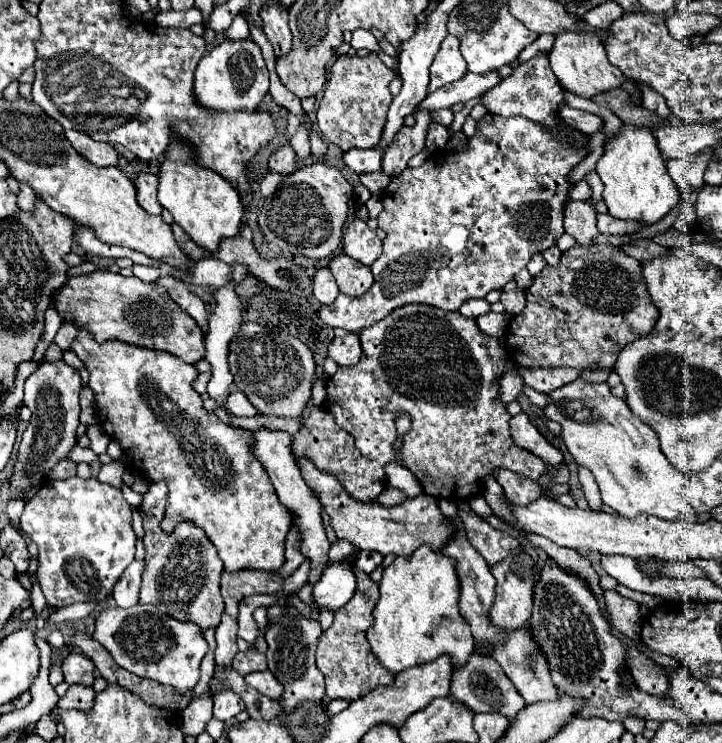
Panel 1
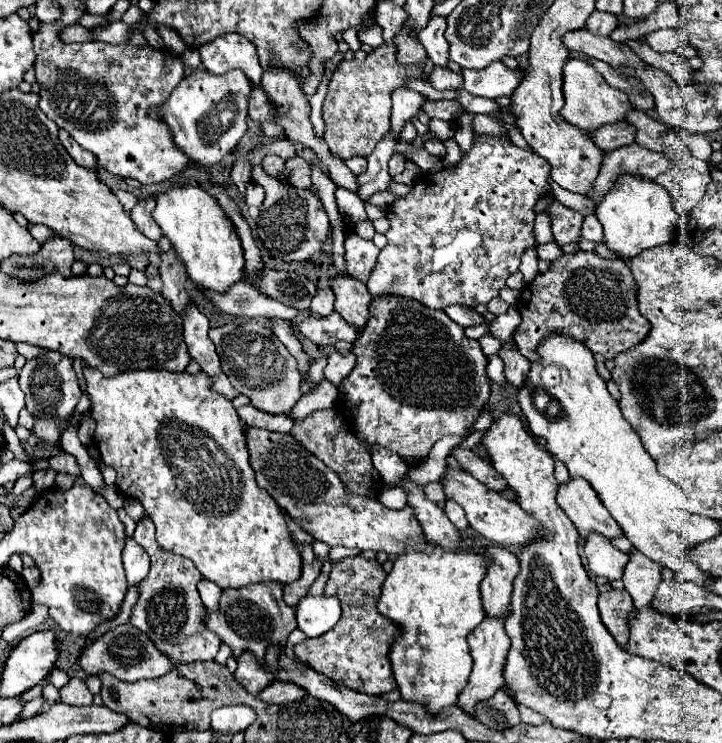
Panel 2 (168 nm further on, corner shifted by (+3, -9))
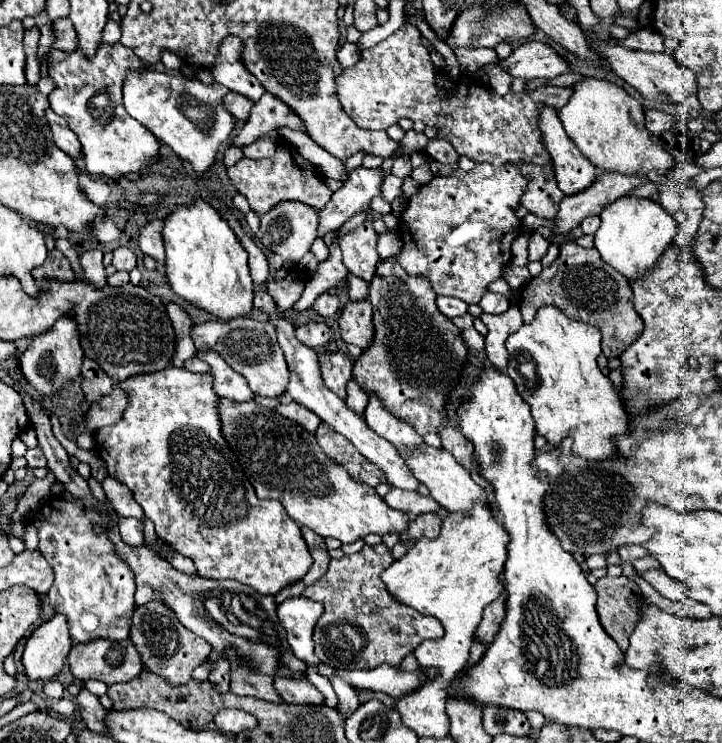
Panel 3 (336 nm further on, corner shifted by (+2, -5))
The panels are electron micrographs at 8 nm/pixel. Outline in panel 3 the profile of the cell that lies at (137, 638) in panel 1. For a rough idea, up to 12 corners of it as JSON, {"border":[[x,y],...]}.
{"border":[[125,642],[77,644],[69,652],[79,680],[107,686],[143,670],[141,654]]}

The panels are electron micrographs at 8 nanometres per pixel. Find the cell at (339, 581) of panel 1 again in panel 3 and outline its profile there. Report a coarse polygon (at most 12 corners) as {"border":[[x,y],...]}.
{"border":[[305,596],[287,598],[277,616],[297,658],[317,674],[313,626],[323,604]]}

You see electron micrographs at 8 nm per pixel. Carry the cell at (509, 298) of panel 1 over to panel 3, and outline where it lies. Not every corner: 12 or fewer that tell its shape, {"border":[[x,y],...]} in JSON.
{"border":[[487,292],[481,306],[487,314],[503,314],[511,306],[505,296]]}

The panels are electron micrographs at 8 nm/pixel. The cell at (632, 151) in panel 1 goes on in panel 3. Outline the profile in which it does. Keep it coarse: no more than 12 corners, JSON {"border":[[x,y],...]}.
{"border":[[651,198],[605,206],[595,248],[631,282],[673,242]]}

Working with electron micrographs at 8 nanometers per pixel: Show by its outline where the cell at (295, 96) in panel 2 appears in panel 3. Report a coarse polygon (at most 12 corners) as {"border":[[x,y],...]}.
{"border":[[265,92],[233,144],[247,146],[279,128],[305,132],[285,102]]}

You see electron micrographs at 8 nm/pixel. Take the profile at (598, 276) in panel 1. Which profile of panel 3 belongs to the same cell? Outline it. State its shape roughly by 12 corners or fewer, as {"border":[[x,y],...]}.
{"border":[[567,242],[519,292],[523,324],[555,304],[603,354],[643,332],[629,278]]}

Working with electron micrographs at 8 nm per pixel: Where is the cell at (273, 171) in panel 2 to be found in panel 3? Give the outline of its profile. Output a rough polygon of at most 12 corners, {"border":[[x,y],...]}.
{"border":[[269,138],[245,146],[247,158],[273,158],[275,142]]}

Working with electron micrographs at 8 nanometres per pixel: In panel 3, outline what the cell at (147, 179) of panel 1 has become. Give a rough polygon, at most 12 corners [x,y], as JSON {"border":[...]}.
{"border":[[163,220],[143,226],[139,248],[157,260],[165,272]]}

